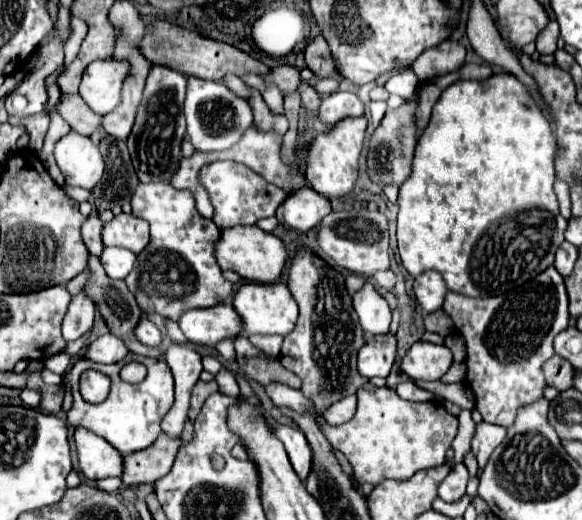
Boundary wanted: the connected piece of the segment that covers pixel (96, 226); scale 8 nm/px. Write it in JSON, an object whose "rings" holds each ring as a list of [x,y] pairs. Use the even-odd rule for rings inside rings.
{"rings":[[[92,212],[92,214],[88,216],[88,220],[84,222],[84,226],[82,226],[82,238],[84,238],[86,248],[88,248],[90,254],[94,254],[94,256],[100,256],[100,252],[102,252],[102,248],[104,248],[100,236],[102,236],[102,220],[98,218],[96,212]]]}

